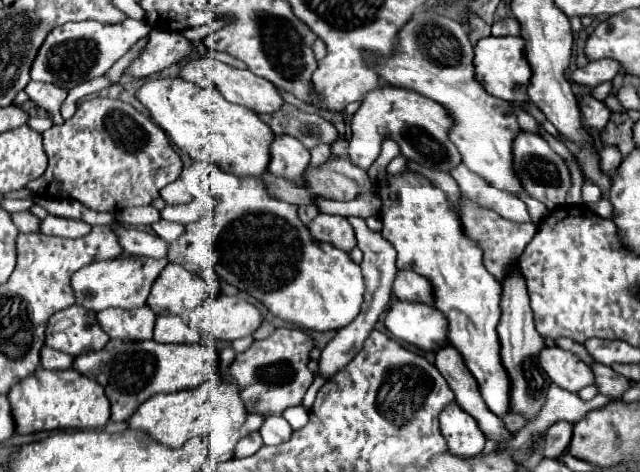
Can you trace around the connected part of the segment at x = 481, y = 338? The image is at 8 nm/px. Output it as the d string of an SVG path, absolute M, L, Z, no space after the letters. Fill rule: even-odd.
M402 172L388 176L386 186L380 188L376 196L382 200L382 236L396 248L398 268L414 270L430 280L434 288L434 308L448 320L448 340L458 348L476 378L488 410L496 416L508 414L510 380L500 362L500 340L496 334L500 320L500 284L484 268L480 246L466 236L446 192L430 184L422 174ZM428 200L432 200L432 206L426 206Z

